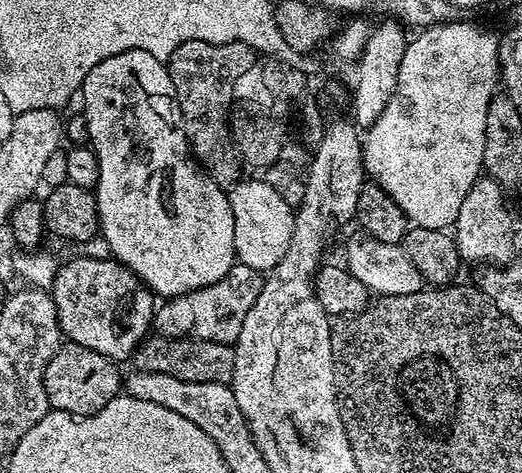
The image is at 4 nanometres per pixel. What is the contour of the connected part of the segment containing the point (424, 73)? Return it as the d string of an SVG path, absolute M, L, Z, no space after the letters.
M435 23L432 27L425 27L419 32L417 39L409 42L408 48L404 51L402 65L398 69L398 85L386 105L382 109L382 115L378 121L374 121L372 127L367 128L362 139L364 149L364 170L367 178L377 183L398 203L405 217L415 226L426 229L438 229L443 231L451 228L458 217L458 209L462 209L462 201L466 201L466 193L481 178L484 171L484 146L486 145L486 109L490 105L493 95L497 94L500 78L500 35L497 32L487 31L484 27L475 27L472 23Z

